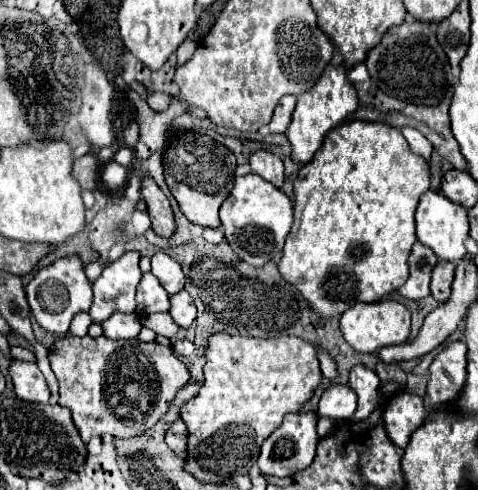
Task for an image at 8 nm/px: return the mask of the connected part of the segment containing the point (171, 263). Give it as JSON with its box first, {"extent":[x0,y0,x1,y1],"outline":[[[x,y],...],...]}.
{"extent":[152,253,186,295],"outline":[[[156,253],[152,257],[152,273],[160,279],[160,283],[164,285],[164,289],[170,295],[182,291],[186,285],[186,275],[184,275],[180,263],[166,253]]]}

